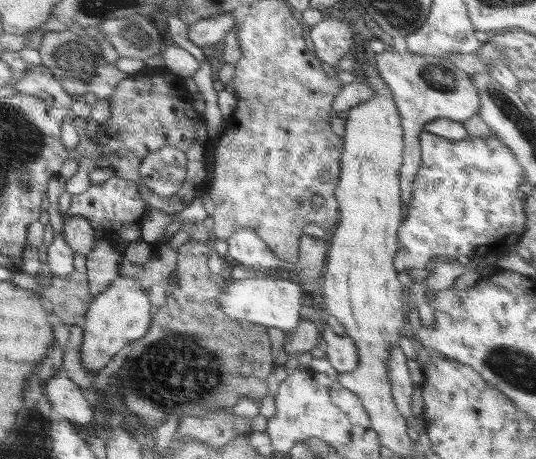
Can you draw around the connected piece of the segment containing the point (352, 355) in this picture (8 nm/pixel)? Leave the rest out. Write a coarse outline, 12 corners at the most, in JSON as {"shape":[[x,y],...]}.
{"shape":[[328,325],[321,334],[325,357],[338,373],[357,368],[358,352],[350,336]]}

